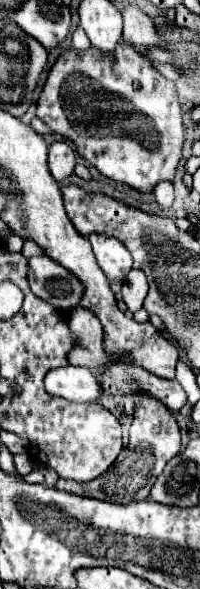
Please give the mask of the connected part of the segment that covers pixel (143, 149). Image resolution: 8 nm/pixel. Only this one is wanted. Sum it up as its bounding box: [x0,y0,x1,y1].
[37,43,183,193]

